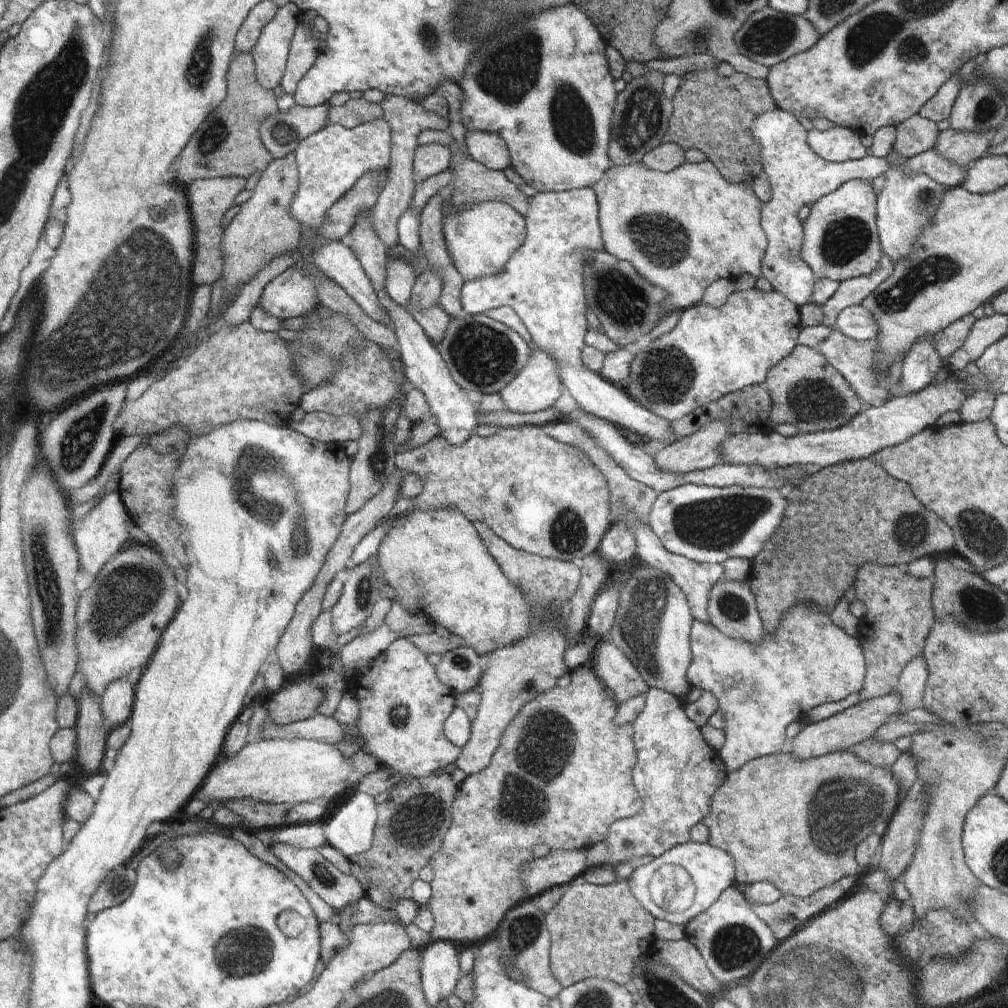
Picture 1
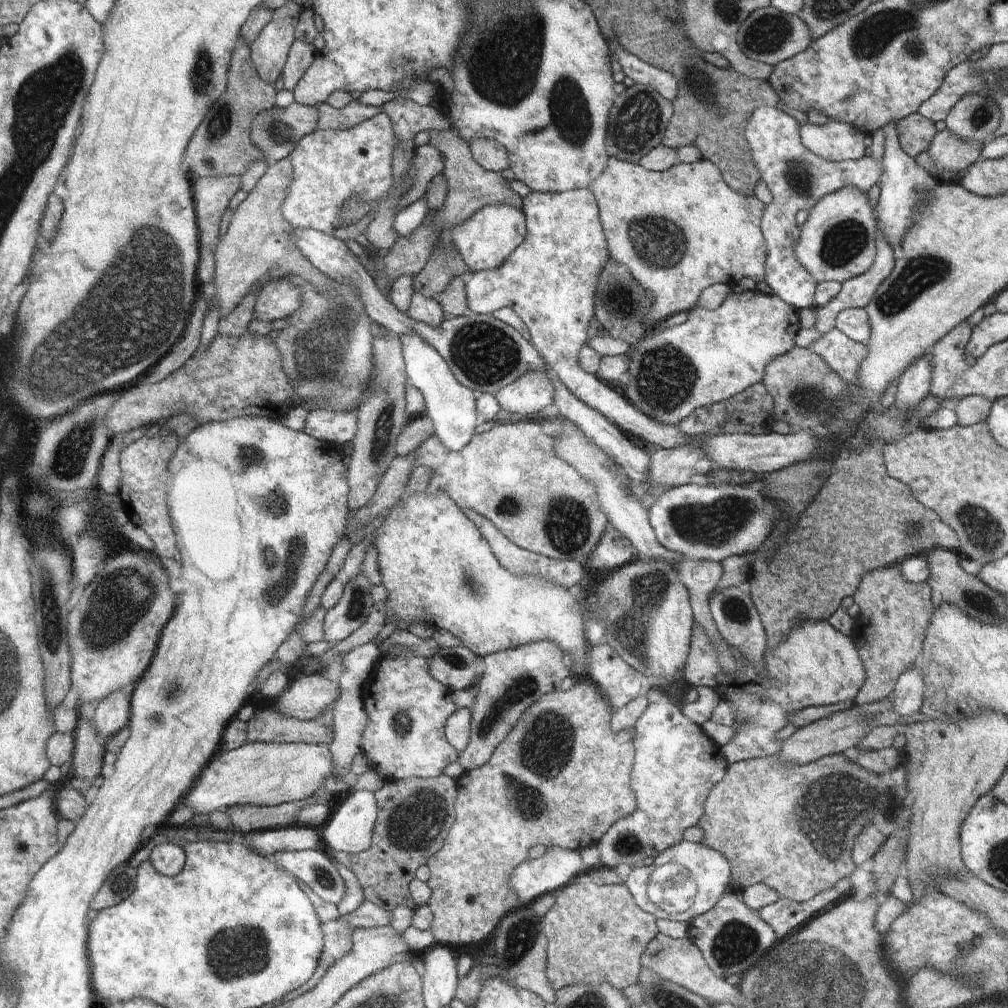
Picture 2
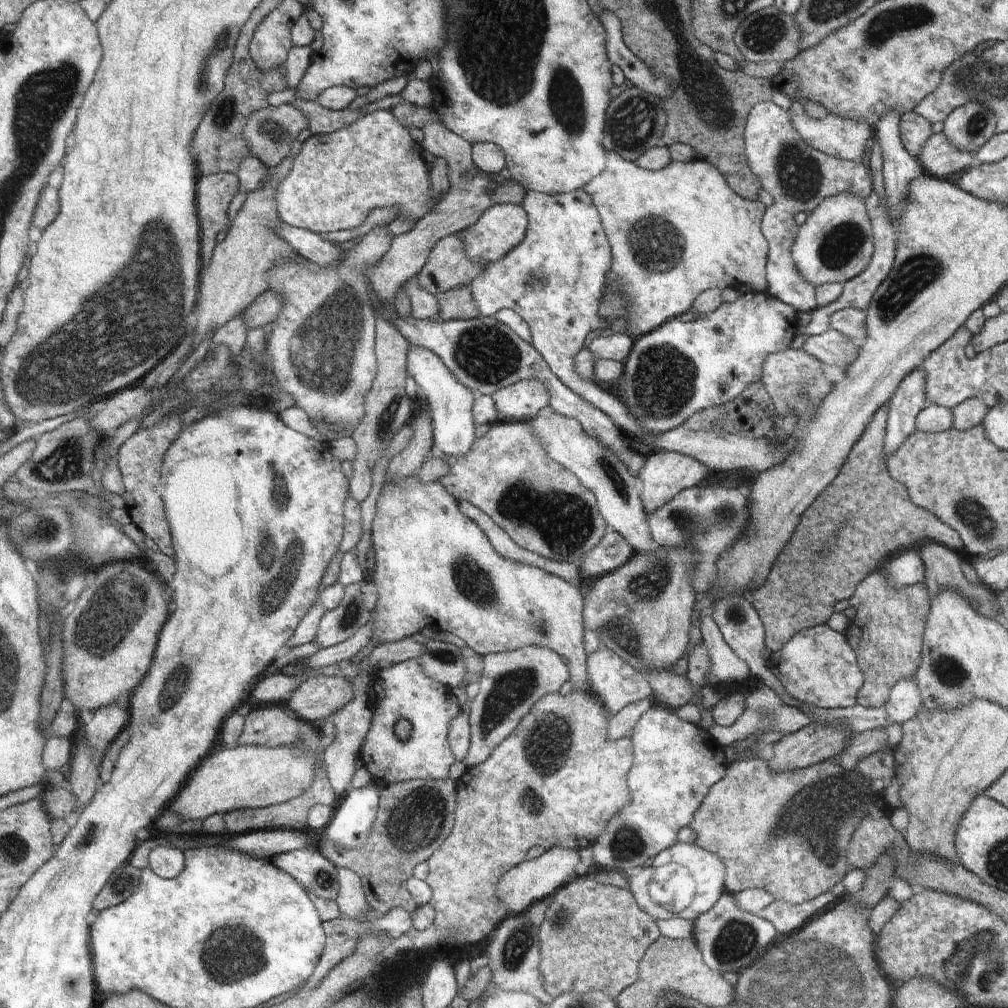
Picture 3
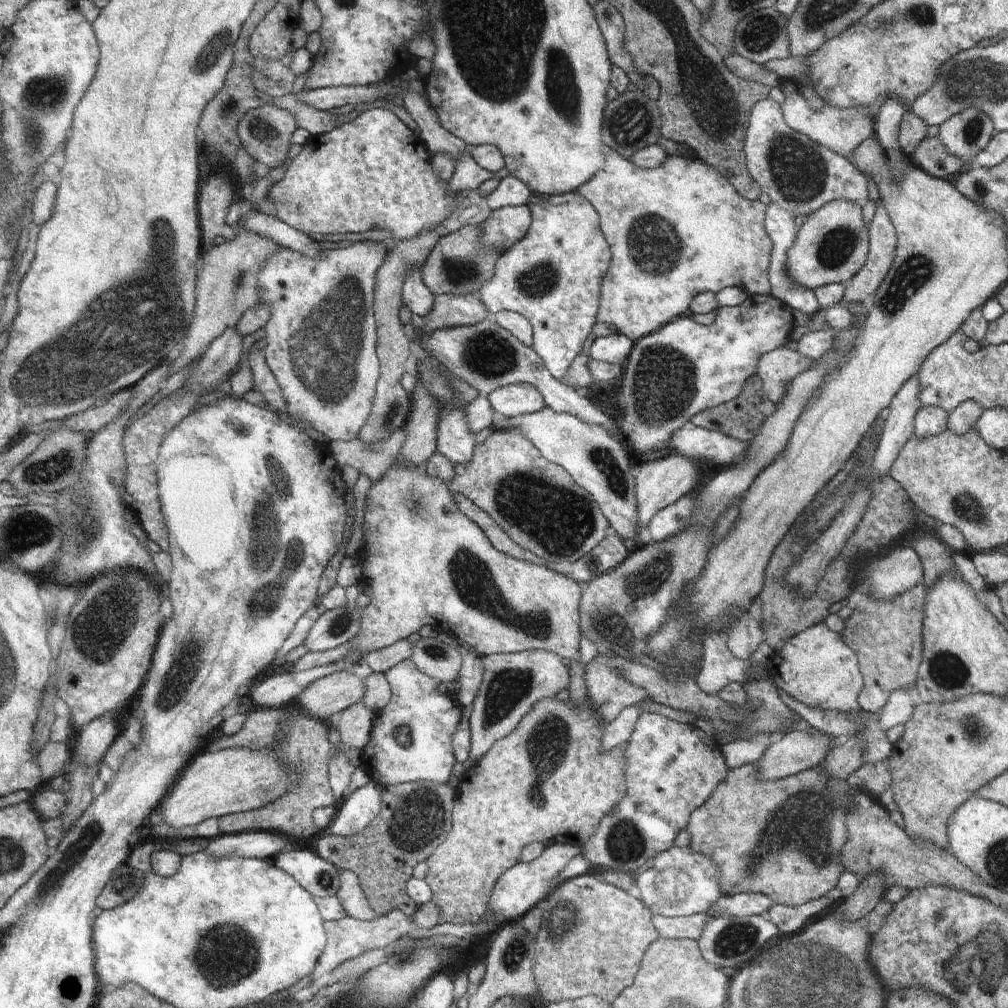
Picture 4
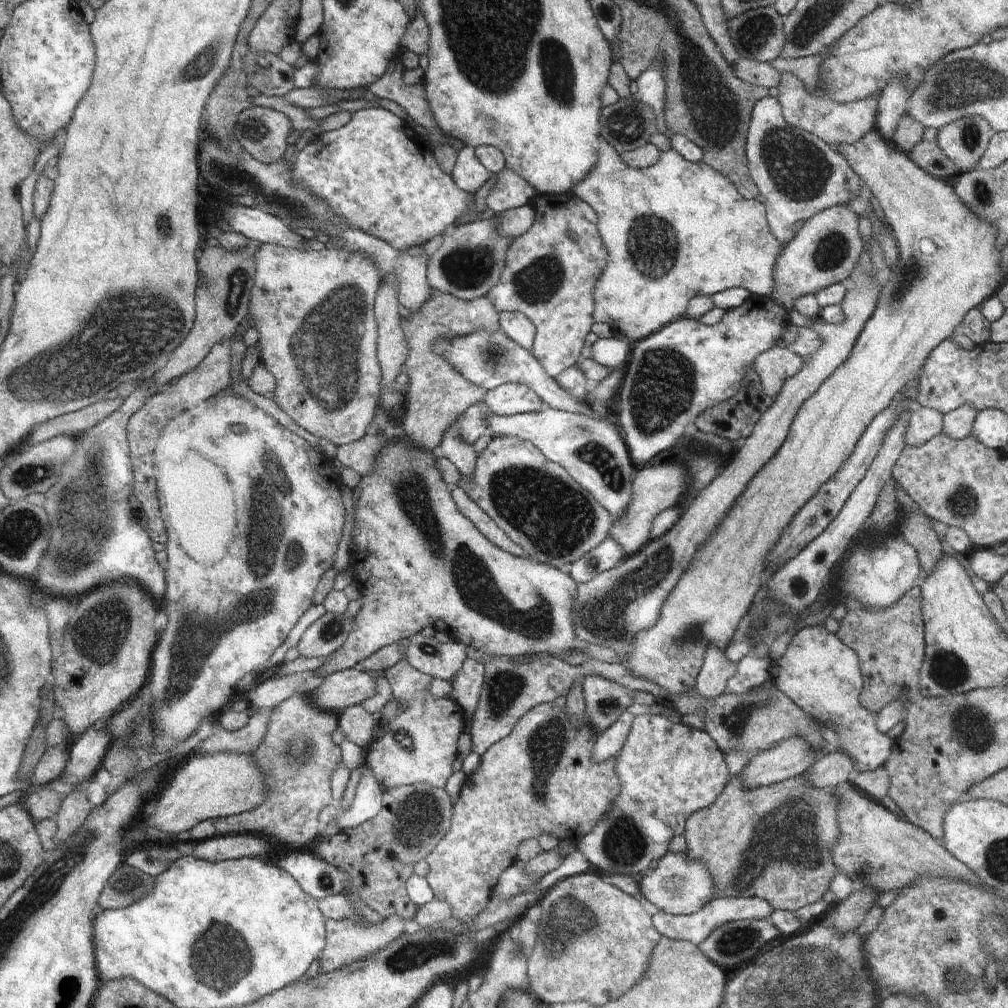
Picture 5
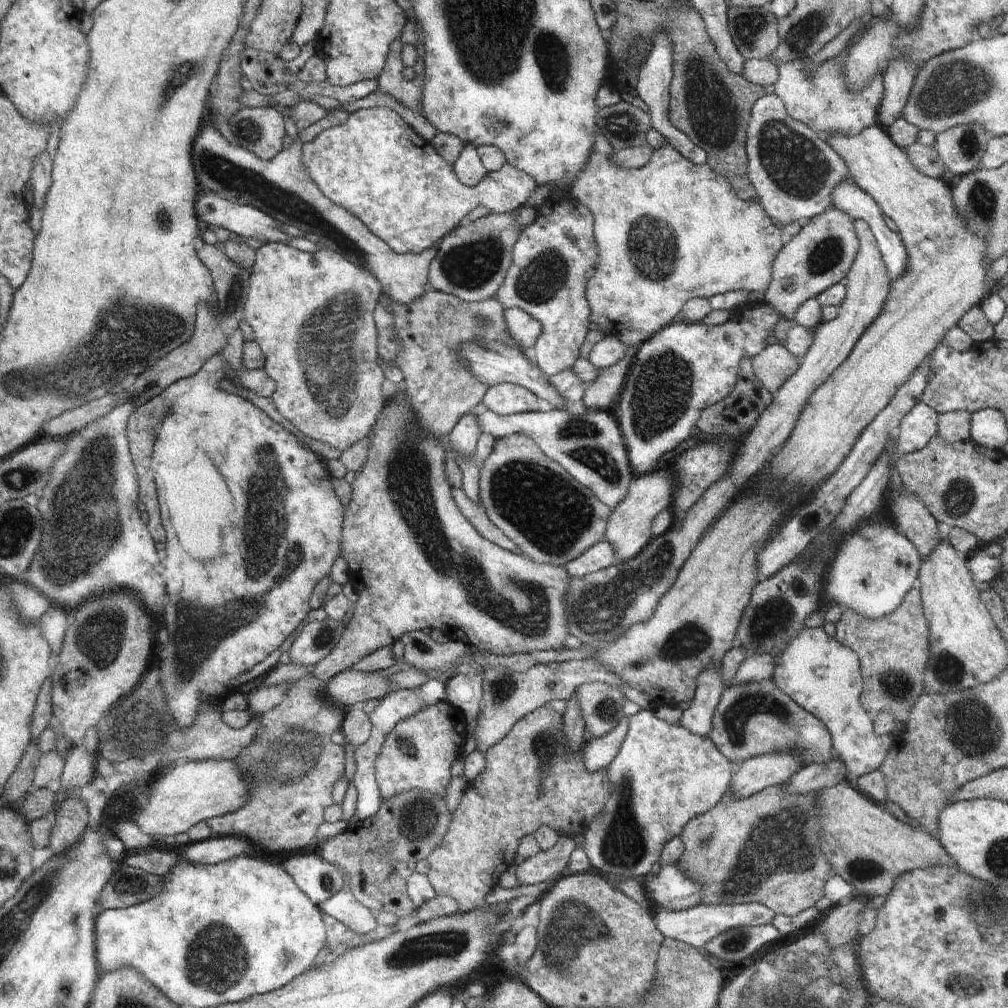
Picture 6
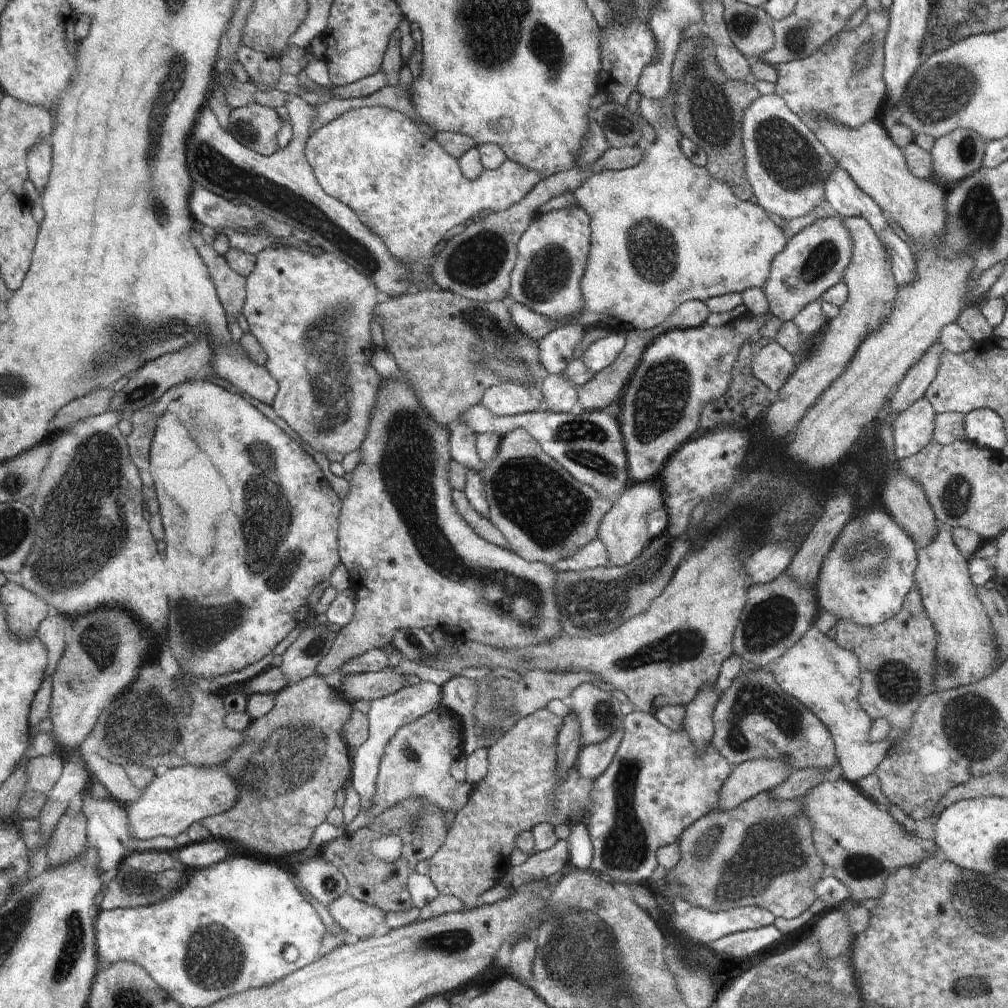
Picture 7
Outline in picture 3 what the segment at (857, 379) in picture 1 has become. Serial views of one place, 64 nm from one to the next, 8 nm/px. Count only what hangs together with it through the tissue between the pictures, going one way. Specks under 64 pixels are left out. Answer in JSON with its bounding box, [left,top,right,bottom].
[801,327,859,374]

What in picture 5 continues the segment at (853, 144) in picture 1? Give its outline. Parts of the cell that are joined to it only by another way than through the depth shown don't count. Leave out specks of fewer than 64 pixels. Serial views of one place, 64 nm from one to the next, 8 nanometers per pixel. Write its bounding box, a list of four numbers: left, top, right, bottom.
[777,72,879,150]

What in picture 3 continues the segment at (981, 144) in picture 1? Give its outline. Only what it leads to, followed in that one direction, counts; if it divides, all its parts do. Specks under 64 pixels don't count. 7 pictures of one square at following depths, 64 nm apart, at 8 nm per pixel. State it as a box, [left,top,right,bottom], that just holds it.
[916,132,977,180]

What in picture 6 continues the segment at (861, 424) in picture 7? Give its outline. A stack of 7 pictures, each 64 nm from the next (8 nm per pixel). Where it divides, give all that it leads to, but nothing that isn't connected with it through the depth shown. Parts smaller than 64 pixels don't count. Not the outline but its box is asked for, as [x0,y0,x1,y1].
[594,122,995,711]

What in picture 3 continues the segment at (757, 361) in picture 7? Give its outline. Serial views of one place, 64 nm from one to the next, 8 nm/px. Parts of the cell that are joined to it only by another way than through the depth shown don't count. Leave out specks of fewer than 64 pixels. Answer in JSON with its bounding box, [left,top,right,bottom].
[762,349,834,422]

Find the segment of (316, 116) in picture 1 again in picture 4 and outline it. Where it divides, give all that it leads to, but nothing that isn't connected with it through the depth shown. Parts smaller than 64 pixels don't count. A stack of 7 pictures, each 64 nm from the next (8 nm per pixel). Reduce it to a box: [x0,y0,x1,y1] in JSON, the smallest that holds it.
[238,104,298,168]

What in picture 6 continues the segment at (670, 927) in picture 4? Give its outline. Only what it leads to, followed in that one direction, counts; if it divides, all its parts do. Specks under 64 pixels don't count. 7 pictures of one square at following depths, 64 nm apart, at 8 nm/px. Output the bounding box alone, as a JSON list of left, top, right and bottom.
[654,902,775,949]

